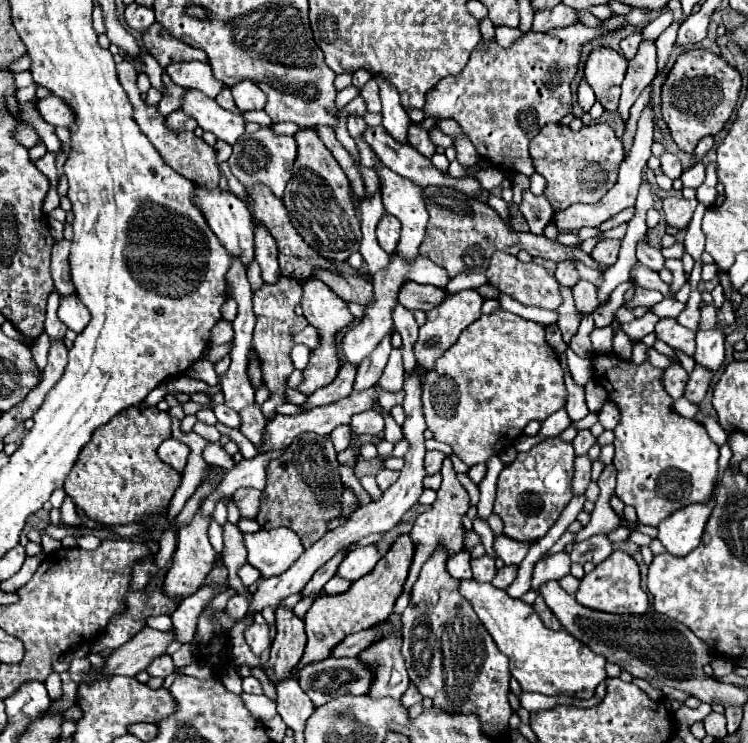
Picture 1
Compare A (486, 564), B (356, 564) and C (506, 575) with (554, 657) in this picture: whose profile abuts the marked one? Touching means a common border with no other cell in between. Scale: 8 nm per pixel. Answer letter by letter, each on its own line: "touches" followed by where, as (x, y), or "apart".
A: touches (480, 582)
B: apart
C: touches (497, 587)

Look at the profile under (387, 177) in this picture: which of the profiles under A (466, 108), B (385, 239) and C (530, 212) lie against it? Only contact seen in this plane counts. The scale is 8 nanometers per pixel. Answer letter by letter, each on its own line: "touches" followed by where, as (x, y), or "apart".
A: apart
B: touches (399, 227)
C: apart

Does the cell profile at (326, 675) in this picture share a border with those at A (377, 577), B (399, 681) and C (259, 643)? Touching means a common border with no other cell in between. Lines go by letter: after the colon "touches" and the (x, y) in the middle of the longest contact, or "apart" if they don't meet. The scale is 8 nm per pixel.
A: touches (312, 663)
B: touches (373, 671)
C: apart

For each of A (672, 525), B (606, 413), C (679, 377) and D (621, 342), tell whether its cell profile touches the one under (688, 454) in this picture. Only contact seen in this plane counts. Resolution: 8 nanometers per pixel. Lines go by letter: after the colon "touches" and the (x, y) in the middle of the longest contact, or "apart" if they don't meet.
A: touches (682, 508)
B: touches (618, 409)
C: touches (664, 386)
D: touches (611, 346)

